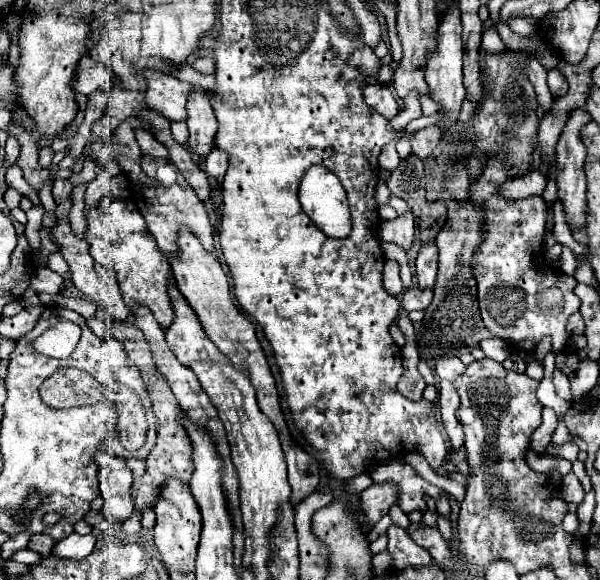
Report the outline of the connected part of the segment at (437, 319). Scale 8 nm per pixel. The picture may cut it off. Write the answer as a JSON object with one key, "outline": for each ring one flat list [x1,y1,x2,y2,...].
{"outline":[[447,193,441,195,447,201,449,211,449,229,441,229,435,243,439,247,439,271,435,283,435,295,431,305,425,309,425,317,417,329,417,349,419,359,429,361,435,357,445,357,455,353,461,347,477,347,481,339,493,337,493,333,483,325,479,305,477,305,477,281,473,279,471,259,475,247,481,243,481,217,485,215,483,207,477,207,467,201,455,201]]}

